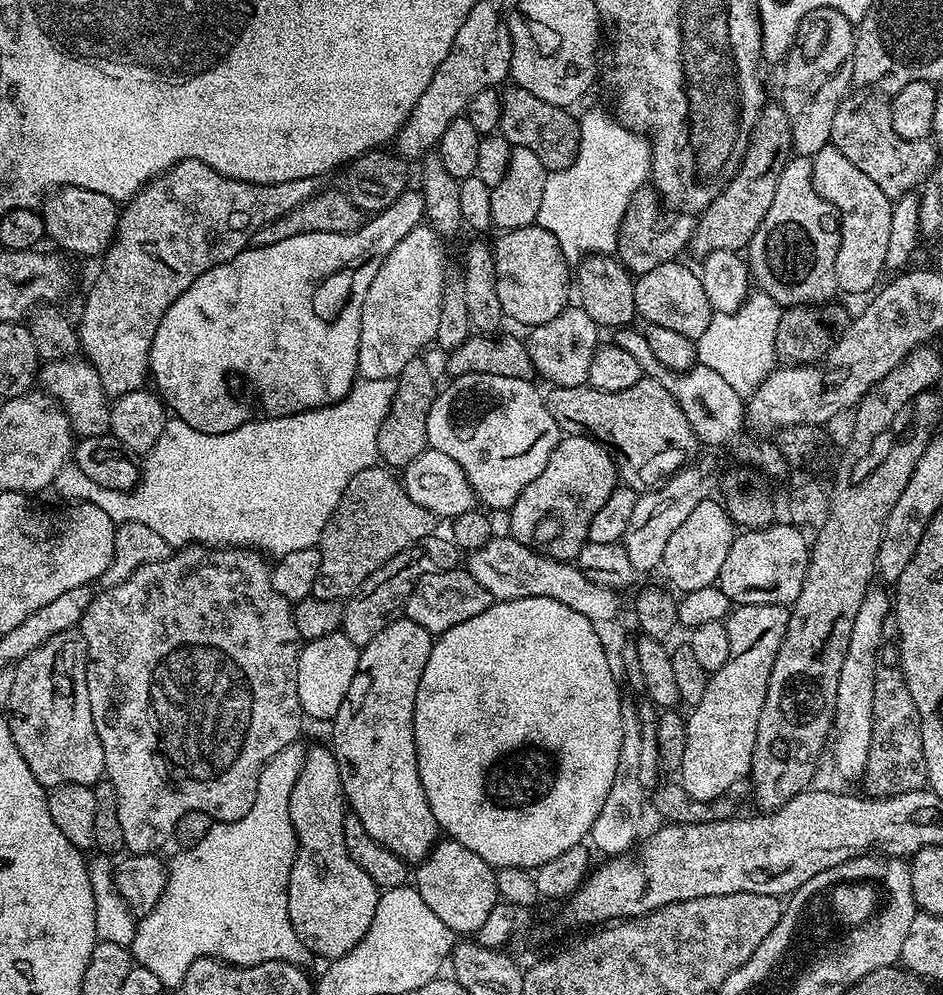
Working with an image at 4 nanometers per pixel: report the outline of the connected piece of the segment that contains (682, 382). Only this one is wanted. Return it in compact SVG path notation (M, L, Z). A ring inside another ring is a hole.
M625 326L615 329L610 336L610 342L634 358L640 372L651 380L659 382L679 404L679 408L686 414L687 422L694 430L697 443L708 446L720 446L728 440L734 439L745 427L746 406L741 393L723 381L723 377L706 367L705 364L696 363L684 372L675 372L668 369L654 358L653 350L646 340L643 331Z

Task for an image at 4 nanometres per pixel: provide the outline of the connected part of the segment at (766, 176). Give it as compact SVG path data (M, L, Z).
M768 102L754 122L754 130L748 139L748 148L737 168L728 180L728 185L710 202L710 206L699 213L696 231L692 233L690 252L697 258L709 256L714 250L740 252L747 249L754 238L770 202L774 202L774 190L778 186L780 172L790 159L791 132L790 124L779 102Z

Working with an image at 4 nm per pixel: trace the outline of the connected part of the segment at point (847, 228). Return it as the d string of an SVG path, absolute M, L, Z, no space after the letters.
M832 143L818 150L810 159L814 190L836 208L840 218L840 245L836 259L837 289L841 293L849 292L852 296L860 296L868 291L871 293L881 283L880 274L886 270L884 262L886 245L890 242L893 201L882 194L882 190L878 190L878 186L874 186L874 182L870 182L862 170L858 170L858 166L851 165Z

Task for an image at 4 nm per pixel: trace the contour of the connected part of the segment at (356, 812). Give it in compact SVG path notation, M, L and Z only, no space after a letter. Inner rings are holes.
M393 618L367 646L360 649L357 674L330 724L330 747L338 762L338 774L342 778L344 798L351 815L362 818L362 826L366 826L374 842L382 842L386 850L409 862L425 860L442 836L440 824L430 810L430 802L426 802L426 790L422 790L414 738L414 702L422 670L426 670L426 662L430 662L433 643L433 633L422 630L418 622Z

